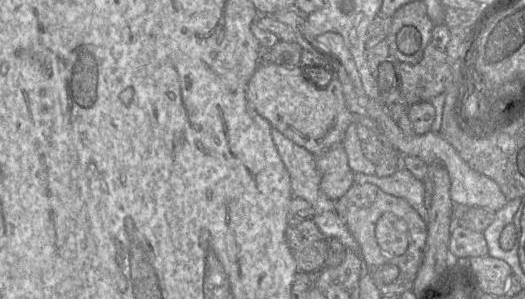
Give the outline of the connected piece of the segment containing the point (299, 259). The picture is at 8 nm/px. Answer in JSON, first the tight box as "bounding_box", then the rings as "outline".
{"bounding_box":[285,218,328,275],"outline":[[[289,218],[285,238],[298,271],[317,275],[326,267],[328,239],[313,219]]]}

